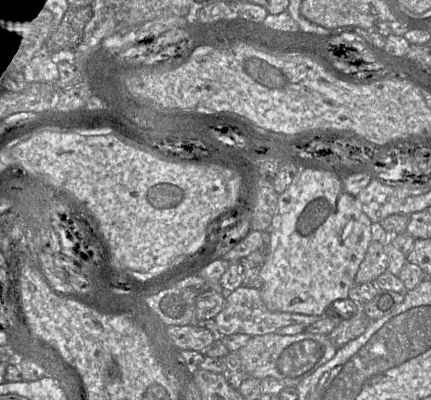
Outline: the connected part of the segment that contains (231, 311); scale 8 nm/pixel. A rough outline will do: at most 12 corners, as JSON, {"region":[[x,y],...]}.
{"region":[[260,289],[226,293],[214,319],[219,337],[308,327],[323,316],[270,311]]}

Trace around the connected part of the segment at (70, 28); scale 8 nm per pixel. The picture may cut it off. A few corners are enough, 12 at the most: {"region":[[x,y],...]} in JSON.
{"region":[[91,5],[66,9],[44,45],[50,54],[74,49],[92,18]]}

